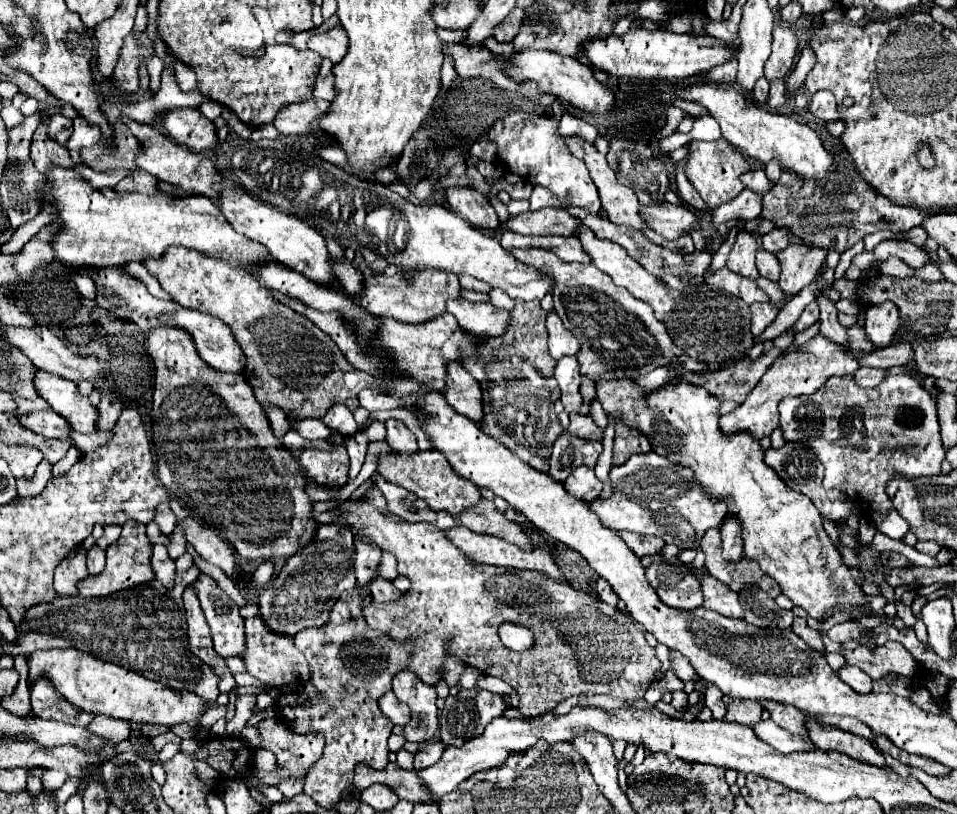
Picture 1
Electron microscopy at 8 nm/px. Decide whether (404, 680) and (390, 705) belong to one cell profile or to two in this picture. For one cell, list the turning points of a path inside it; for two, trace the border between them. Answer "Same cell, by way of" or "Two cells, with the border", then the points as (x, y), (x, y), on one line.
Two cells, with the border (392, 691), (399, 701), (402, 701), (408, 705), (408, 708), (411, 708), (411, 716), (408, 723), (404, 726)

